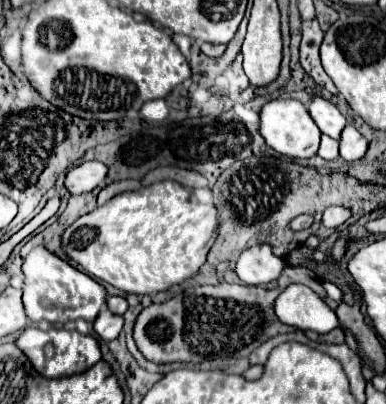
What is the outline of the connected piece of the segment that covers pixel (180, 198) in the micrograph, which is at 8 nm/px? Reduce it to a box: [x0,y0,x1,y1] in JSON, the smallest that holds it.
[63,180,219,294]

